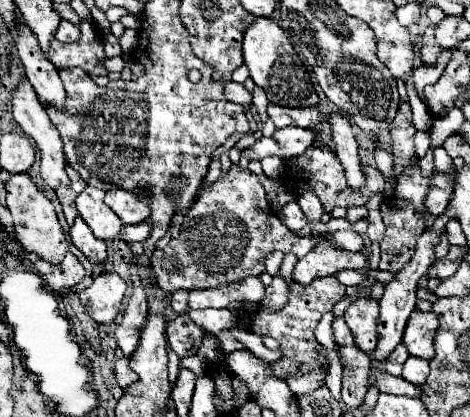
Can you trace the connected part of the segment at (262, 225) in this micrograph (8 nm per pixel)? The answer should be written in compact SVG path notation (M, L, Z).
M232 166L226 178L220 178L210 188L204 188L204 192L188 210L184 224L180 226L180 234L164 248L156 248L152 252L150 268L160 290L170 294L176 290L236 284L248 276L260 276L264 272L262 260L270 252L294 252L298 258L302 258L322 238L330 238L334 244L352 252L364 250L364 238L352 230L338 230L332 234L304 238L294 236L272 212L260 178L250 170Z

